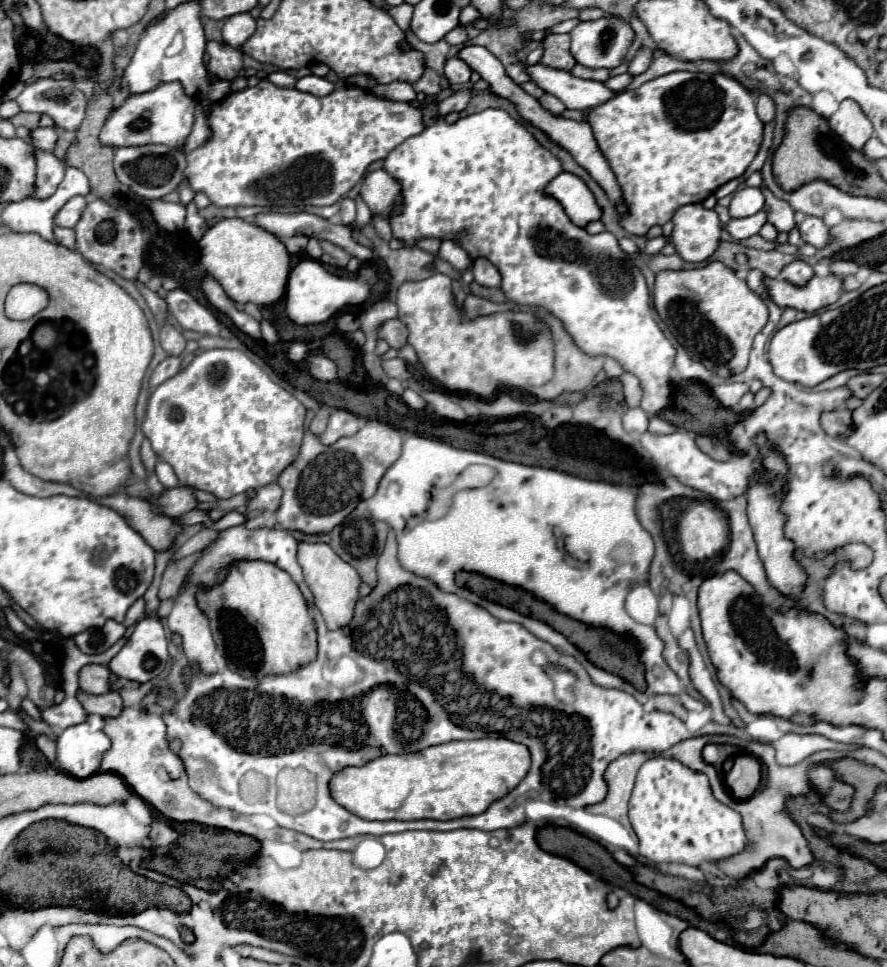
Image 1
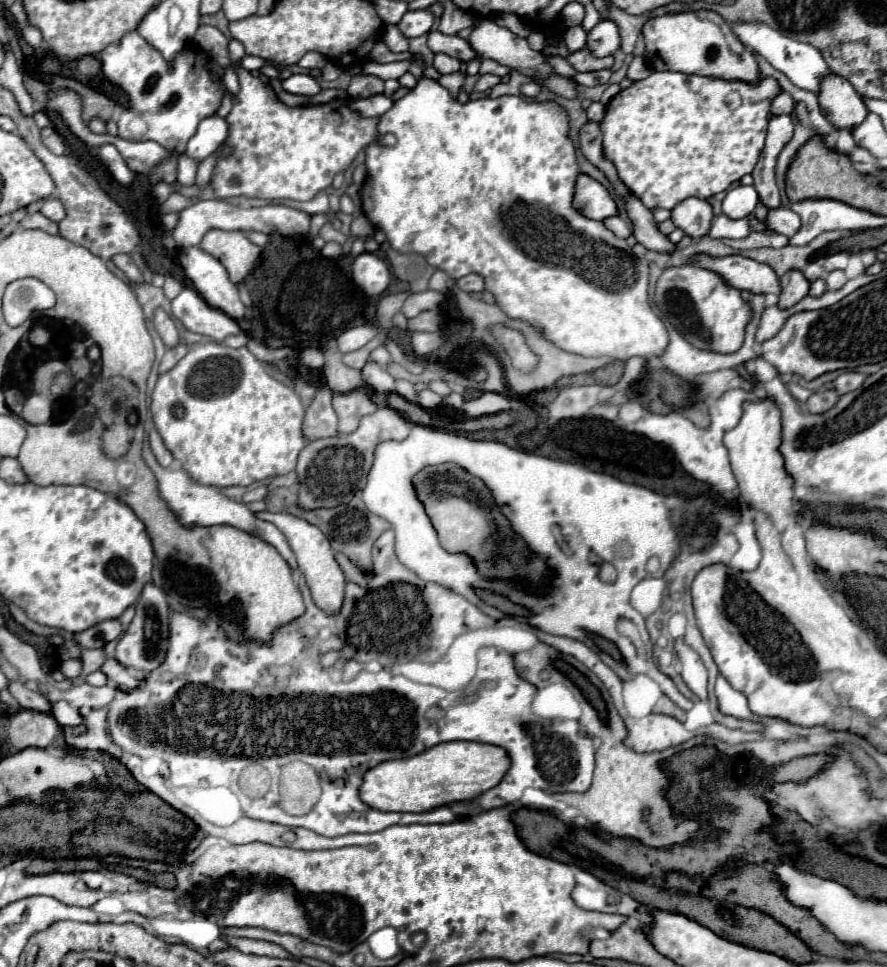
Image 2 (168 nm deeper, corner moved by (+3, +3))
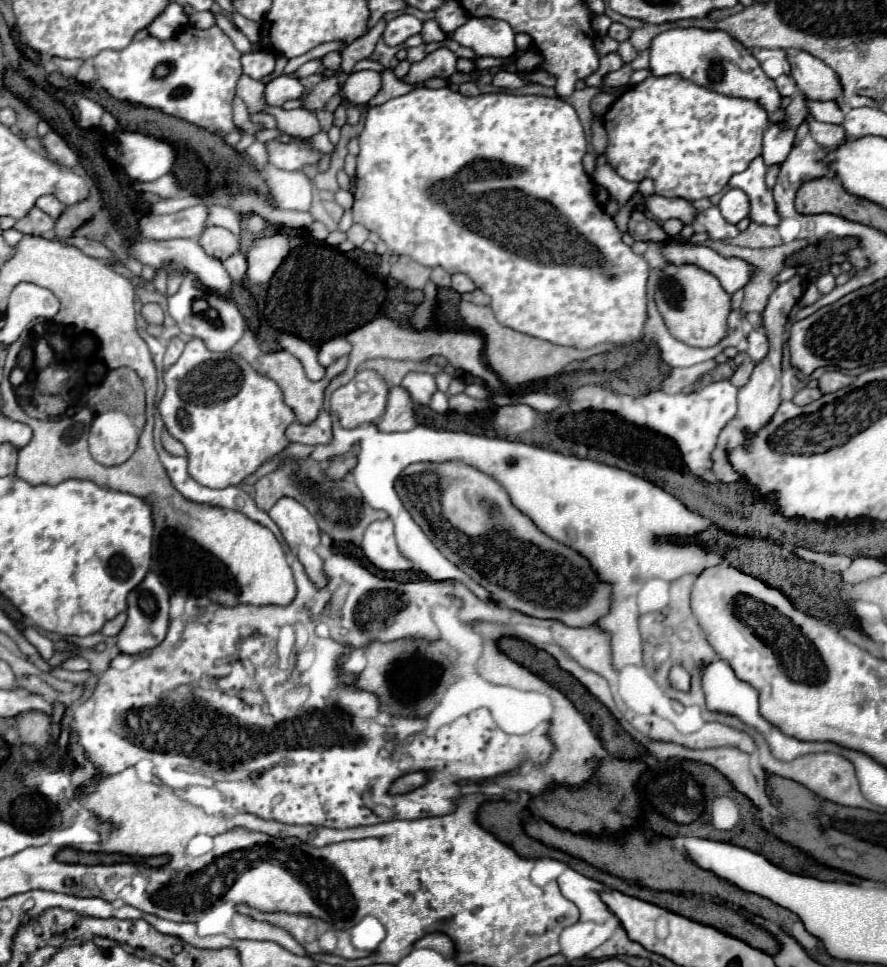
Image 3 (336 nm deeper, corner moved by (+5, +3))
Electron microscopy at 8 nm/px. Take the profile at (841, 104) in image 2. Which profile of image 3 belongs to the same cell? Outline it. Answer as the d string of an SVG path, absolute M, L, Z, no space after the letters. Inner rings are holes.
M809 53L789 55L789 61L793 69L791 77L797 83L797 89L807 99L841 101L843 85L831 67L827 67L823 61Z

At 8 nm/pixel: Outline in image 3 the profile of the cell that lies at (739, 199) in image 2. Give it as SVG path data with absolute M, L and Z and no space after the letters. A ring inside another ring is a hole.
M727 189L719 201L719 211L729 223L739 223L751 211L747 193L741 189Z

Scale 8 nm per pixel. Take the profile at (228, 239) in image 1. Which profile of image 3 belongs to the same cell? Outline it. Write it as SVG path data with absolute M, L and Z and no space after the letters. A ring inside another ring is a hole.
M209 227L199 237L199 245L211 257L217 257L217 259L225 261L227 257L231 257L239 251L239 237L235 237L231 231L223 229L223 227Z

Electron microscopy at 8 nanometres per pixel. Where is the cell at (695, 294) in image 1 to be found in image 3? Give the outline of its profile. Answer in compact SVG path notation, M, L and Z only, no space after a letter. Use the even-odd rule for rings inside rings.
M667 265L655 293L655 303L673 337L693 347L713 347L727 335L731 295L725 293L715 275L695 265Z

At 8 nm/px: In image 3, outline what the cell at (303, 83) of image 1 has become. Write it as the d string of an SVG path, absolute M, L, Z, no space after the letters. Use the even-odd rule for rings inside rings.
M281 75L277 79L273 79L271 83L267 83L265 89L265 99L269 105L283 105L289 99L299 99L303 95L303 85L299 83L297 77L289 77L289 75Z

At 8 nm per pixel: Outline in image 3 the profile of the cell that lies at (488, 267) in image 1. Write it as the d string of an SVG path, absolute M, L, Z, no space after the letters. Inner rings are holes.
M457 273L457 275L453 275L453 279L451 279L451 281L453 281L453 283L451 283L451 287L453 287L457 293L469 293L469 291L473 291L473 289L475 289L473 281L471 281L467 275Z

